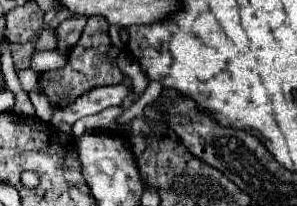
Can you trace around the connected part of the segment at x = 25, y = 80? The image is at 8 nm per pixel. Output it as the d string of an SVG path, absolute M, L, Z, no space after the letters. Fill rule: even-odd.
M33 69L19 71L17 75L19 75L19 81L21 81L21 85L23 85L23 89L25 89L25 91L31 91L31 89L37 85L37 79L39 79L39 75L37 75Z

